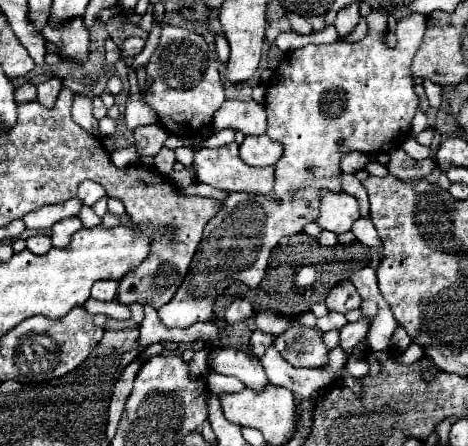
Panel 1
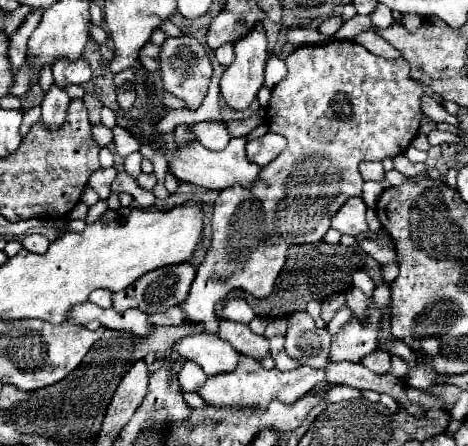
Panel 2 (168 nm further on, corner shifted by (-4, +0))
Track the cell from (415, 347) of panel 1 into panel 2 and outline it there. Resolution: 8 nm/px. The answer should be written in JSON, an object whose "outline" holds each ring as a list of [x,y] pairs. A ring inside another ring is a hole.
{"outline":[[[393,355],[393,357],[391,357],[391,375],[395,375],[395,377],[405,377],[407,373],[409,373],[409,365],[407,365],[401,357]]]}

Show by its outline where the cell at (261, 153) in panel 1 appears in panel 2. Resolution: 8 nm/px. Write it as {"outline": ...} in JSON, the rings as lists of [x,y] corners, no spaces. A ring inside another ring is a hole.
{"outline":[[[267,133],[247,143],[247,159],[251,163],[257,163],[259,167],[265,167],[267,163],[271,163],[271,159],[275,159],[285,149],[285,145],[287,141],[281,135]]]}

